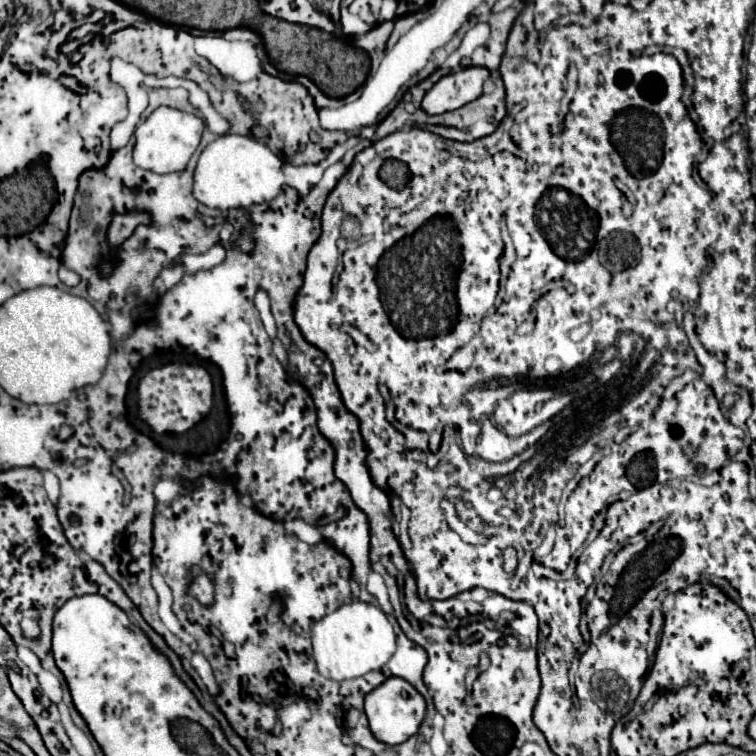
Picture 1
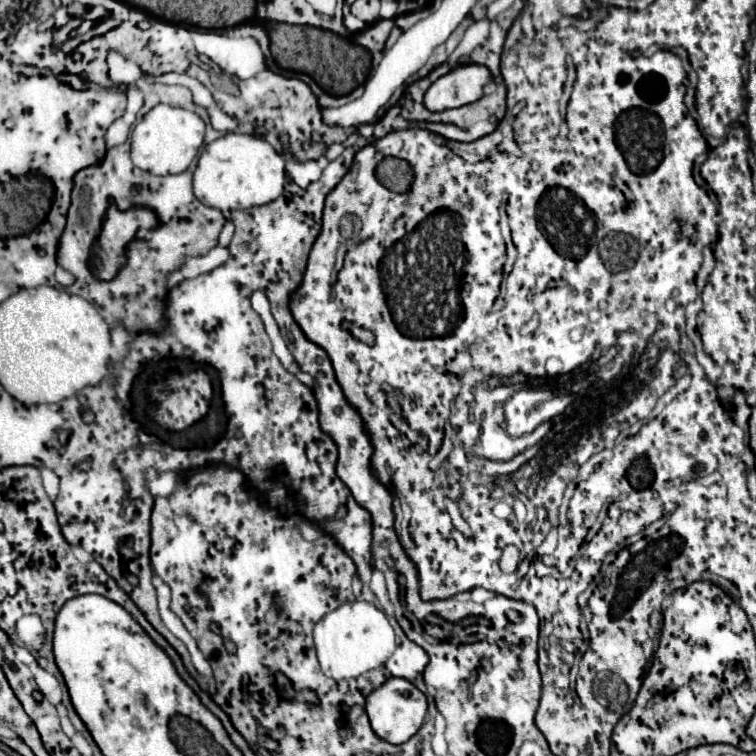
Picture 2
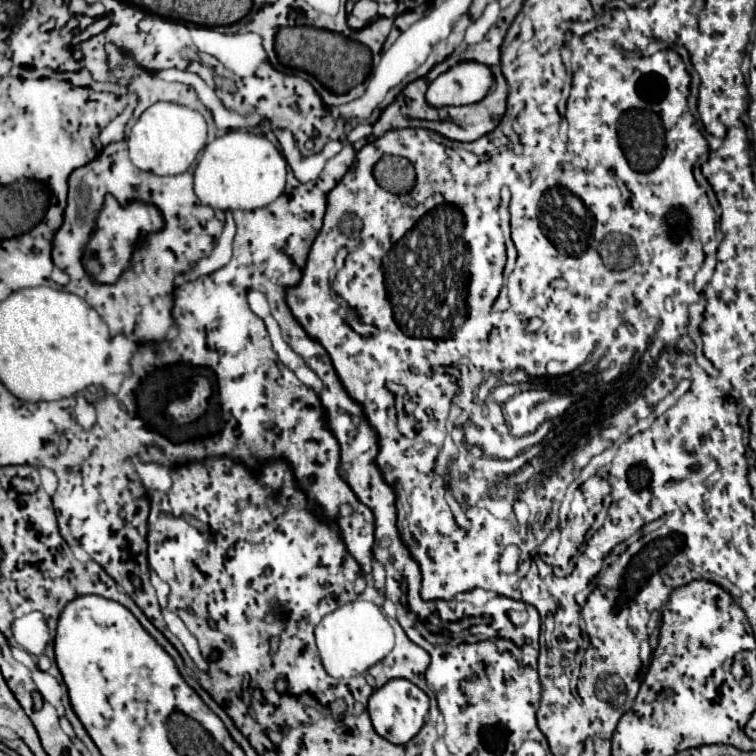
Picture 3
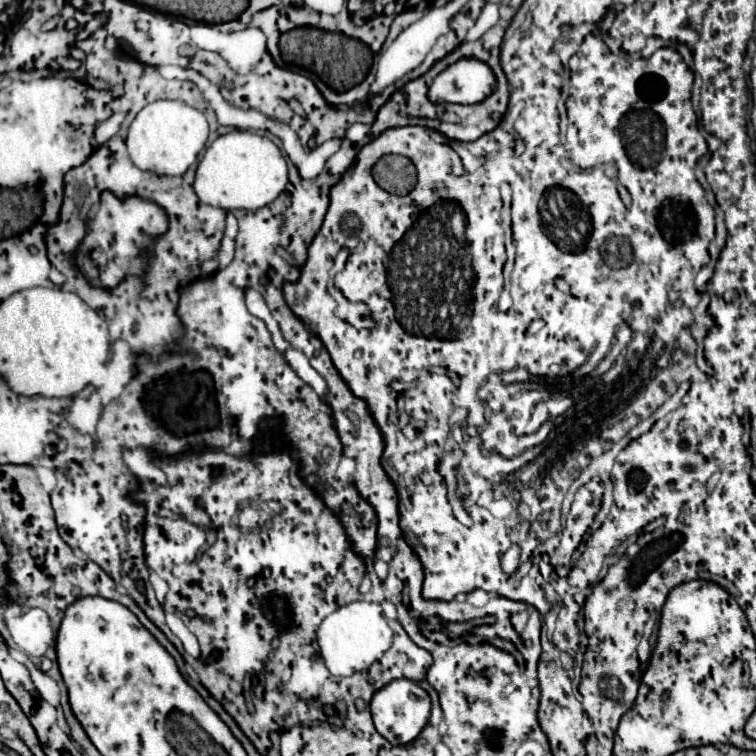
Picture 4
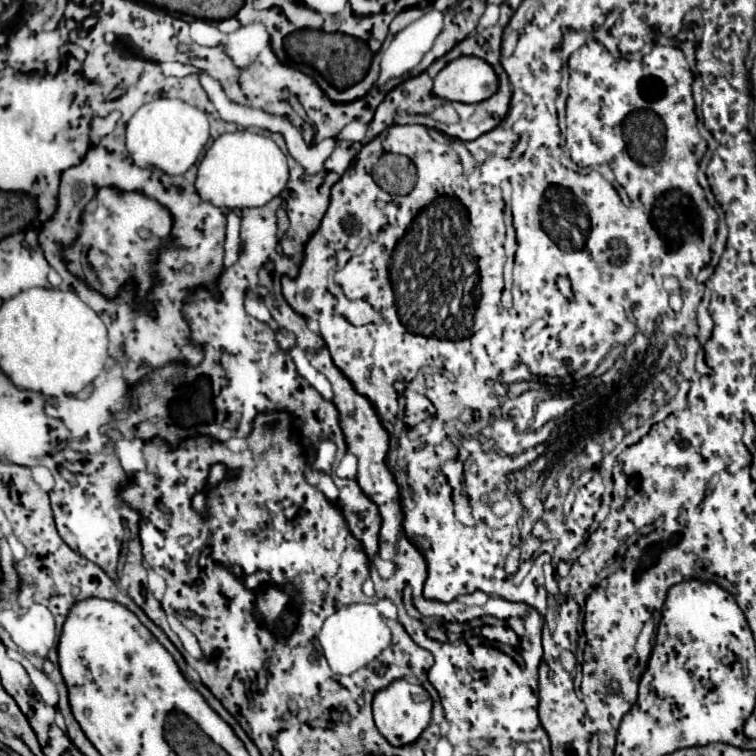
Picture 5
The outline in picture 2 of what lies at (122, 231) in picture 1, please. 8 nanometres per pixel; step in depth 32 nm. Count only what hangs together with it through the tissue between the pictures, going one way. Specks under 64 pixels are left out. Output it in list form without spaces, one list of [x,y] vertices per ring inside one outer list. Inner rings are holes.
[[[116,204],[108,208],[104,214],[104,228],[100,230],[100,240],[92,246],[94,272],[100,280],[112,280],[116,272],[120,272],[120,264],[124,264],[124,248],[136,238],[138,228],[156,228],[160,220],[156,220],[156,212],[152,208],[128,208],[120,212]]]

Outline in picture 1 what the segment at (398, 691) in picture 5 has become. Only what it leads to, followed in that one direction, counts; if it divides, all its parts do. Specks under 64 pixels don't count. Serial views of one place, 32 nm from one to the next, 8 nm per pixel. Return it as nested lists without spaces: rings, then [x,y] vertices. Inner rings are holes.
[[[388,678],[384,684],[374,688],[364,702],[364,712],[370,722],[372,734],[386,744],[402,744],[410,736],[414,736],[426,716],[426,700],[424,696],[402,678]]]

